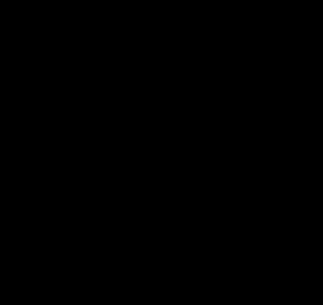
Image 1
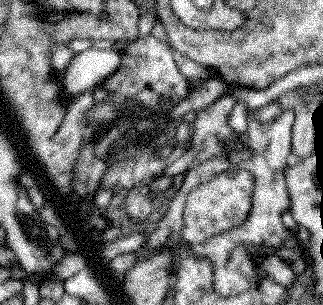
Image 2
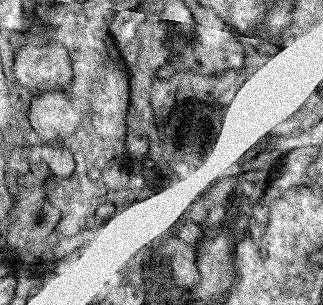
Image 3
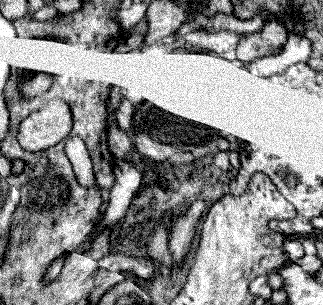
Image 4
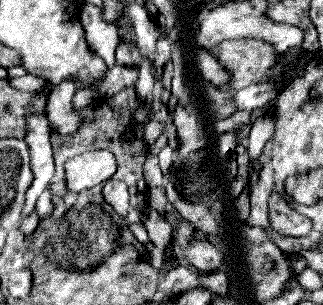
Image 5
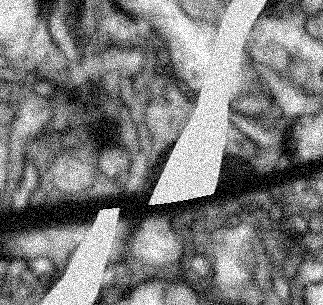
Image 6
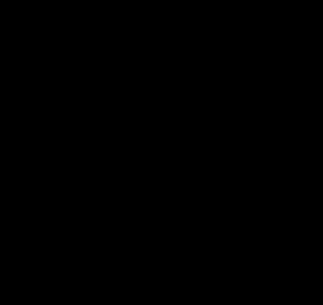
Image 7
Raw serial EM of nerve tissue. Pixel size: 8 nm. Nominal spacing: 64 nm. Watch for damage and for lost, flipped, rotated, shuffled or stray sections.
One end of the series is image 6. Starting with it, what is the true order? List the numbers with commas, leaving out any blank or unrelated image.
6, 5, 4, 3, 2

